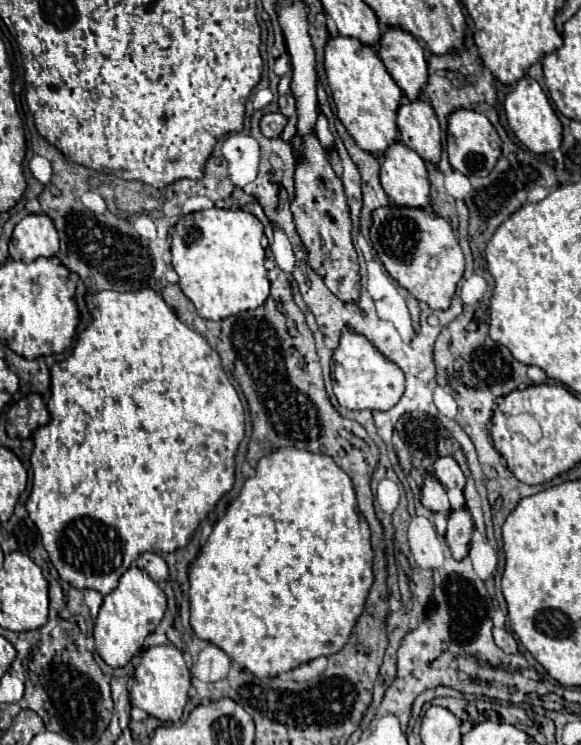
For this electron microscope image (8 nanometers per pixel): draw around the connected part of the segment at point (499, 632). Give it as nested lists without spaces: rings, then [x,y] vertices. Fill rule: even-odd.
[[[494,628],[494,642],[496,642],[504,652],[508,652],[508,654],[518,652],[518,644],[516,644],[514,636],[512,636],[508,630],[504,630],[504,628]]]

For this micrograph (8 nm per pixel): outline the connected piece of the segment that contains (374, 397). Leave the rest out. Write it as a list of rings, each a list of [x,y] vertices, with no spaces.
[[[344,332],[334,350],[334,394],[338,404],[348,410],[390,410],[404,394],[404,376],[364,336]]]

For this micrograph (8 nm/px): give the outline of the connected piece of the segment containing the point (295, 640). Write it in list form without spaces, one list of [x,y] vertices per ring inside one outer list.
[[[292,446],[262,456],[254,476],[244,482],[238,498],[214,524],[188,574],[194,634],[218,644],[254,676],[278,676],[318,656],[340,652],[372,586],[370,530],[358,512],[350,476],[330,456]]]

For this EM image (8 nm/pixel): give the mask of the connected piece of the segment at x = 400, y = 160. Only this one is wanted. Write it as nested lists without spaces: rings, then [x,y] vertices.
[[[404,144],[388,148],[380,166],[380,182],[390,200],[404,208],[430,206],[430,182],[424,160]]]

